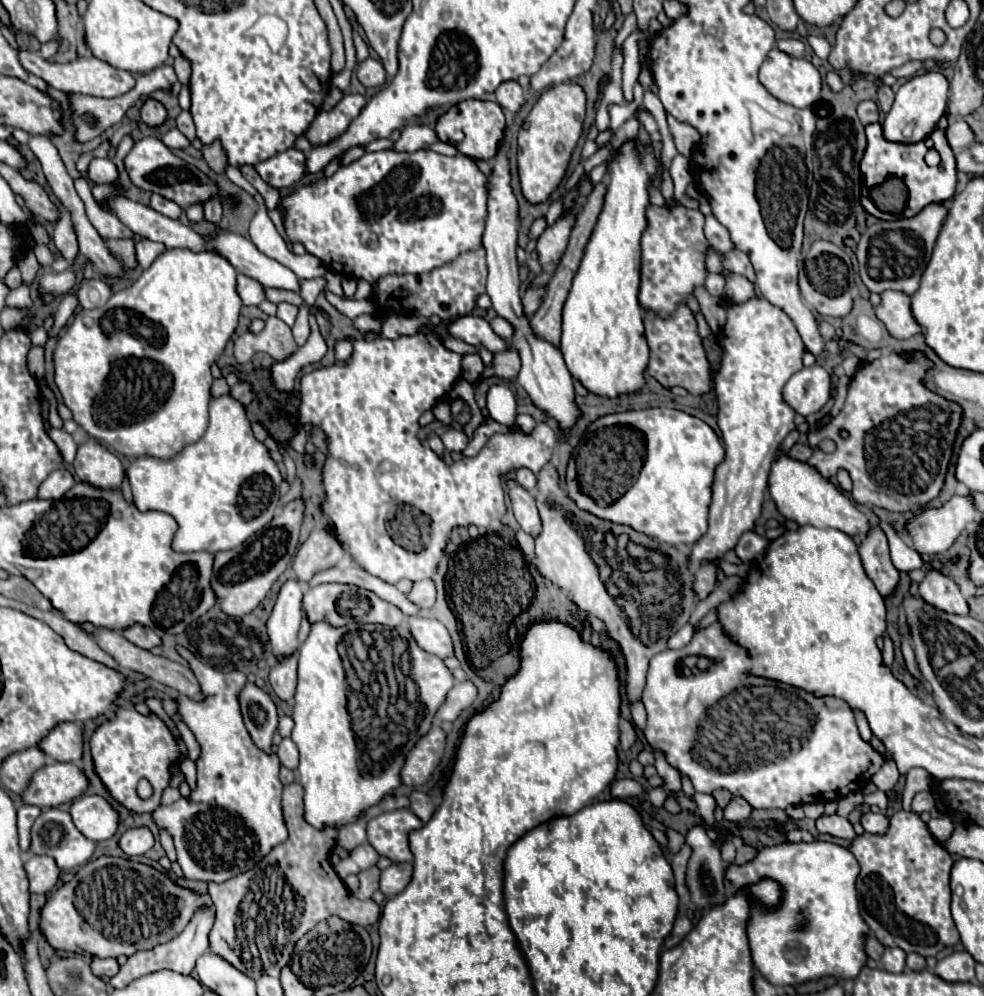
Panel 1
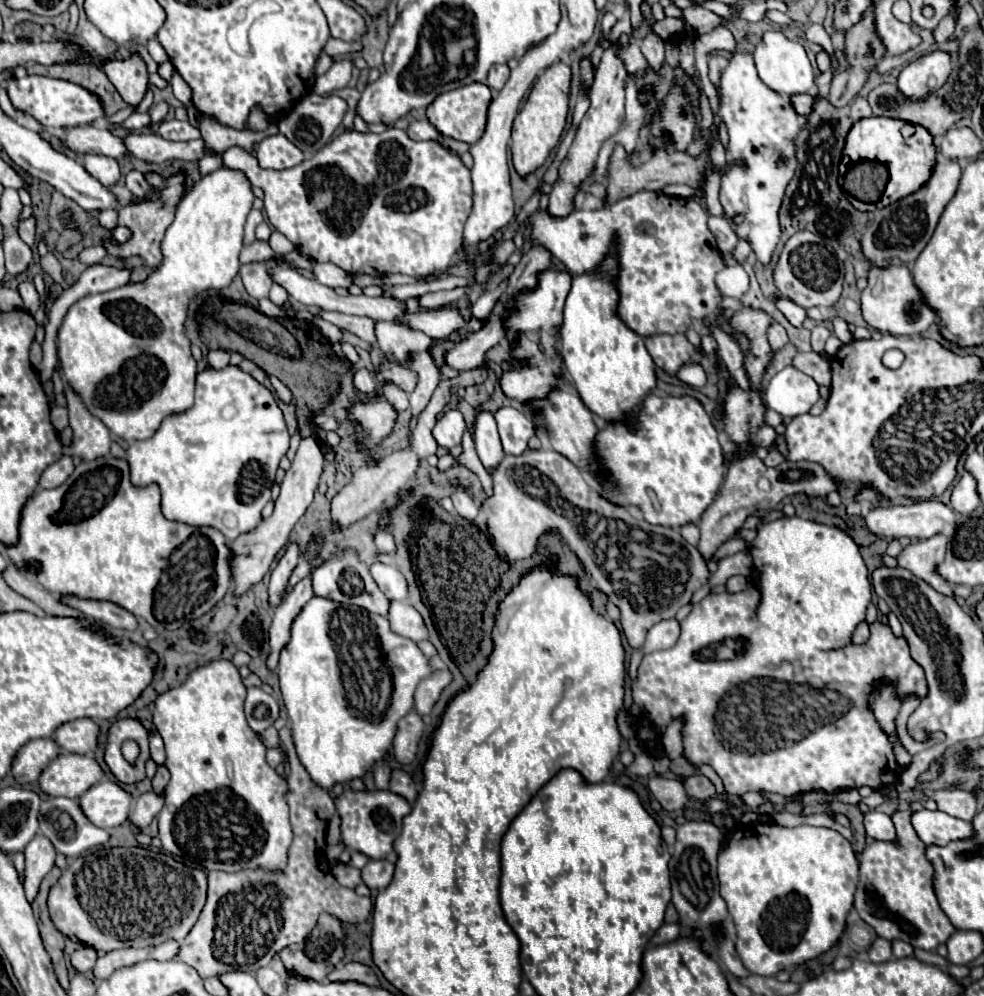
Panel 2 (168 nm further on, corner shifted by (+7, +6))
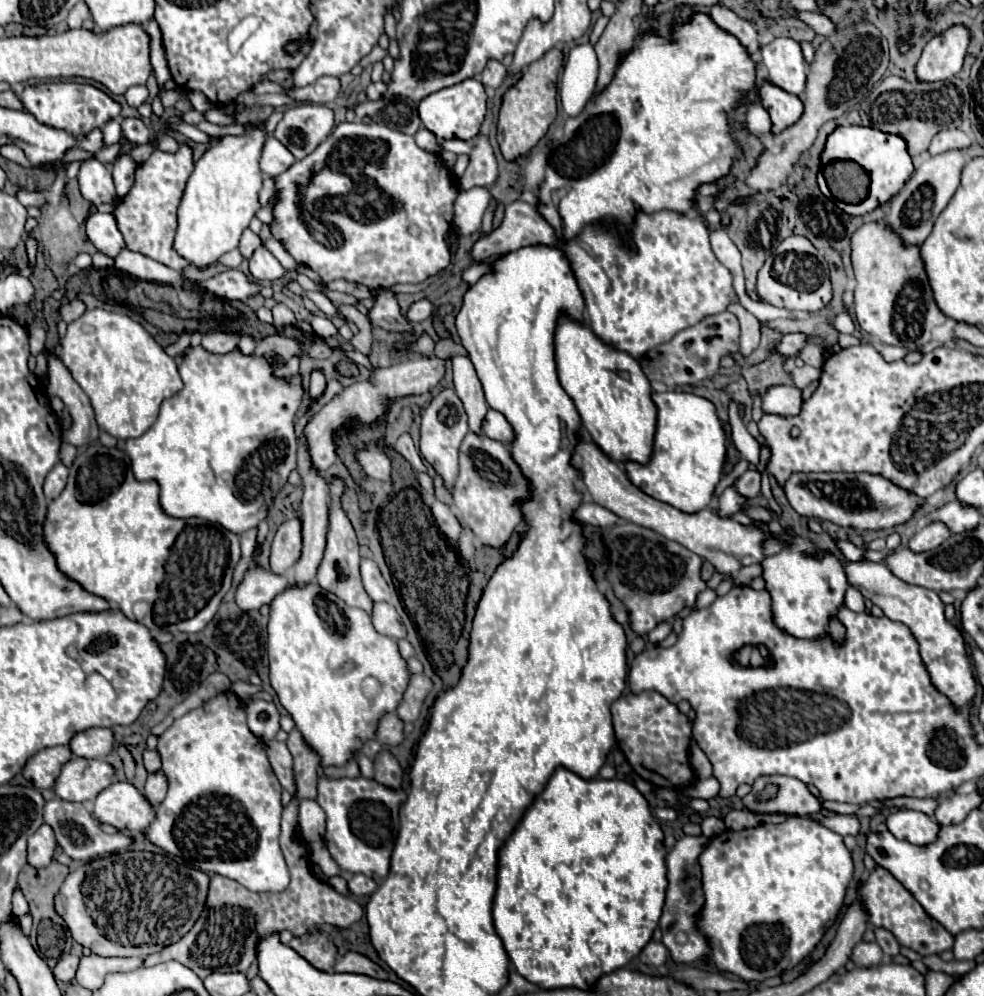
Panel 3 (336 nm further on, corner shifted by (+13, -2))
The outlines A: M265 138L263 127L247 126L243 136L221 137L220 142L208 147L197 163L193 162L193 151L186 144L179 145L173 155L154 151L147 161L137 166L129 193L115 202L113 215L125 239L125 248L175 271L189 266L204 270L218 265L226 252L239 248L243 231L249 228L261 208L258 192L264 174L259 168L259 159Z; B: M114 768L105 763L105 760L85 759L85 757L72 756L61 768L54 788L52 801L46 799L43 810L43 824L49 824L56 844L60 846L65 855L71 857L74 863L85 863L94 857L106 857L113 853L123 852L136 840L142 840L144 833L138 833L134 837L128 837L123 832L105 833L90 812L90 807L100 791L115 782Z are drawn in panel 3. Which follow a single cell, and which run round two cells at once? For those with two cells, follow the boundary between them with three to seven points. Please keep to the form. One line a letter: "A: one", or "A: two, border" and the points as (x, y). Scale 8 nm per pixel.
A: two, border (195, 163), (177, 204), (176, 227), (172, 239), (172, 247), (189, 265)
B: two, border (53, 796), (69, 801), (85, 804)

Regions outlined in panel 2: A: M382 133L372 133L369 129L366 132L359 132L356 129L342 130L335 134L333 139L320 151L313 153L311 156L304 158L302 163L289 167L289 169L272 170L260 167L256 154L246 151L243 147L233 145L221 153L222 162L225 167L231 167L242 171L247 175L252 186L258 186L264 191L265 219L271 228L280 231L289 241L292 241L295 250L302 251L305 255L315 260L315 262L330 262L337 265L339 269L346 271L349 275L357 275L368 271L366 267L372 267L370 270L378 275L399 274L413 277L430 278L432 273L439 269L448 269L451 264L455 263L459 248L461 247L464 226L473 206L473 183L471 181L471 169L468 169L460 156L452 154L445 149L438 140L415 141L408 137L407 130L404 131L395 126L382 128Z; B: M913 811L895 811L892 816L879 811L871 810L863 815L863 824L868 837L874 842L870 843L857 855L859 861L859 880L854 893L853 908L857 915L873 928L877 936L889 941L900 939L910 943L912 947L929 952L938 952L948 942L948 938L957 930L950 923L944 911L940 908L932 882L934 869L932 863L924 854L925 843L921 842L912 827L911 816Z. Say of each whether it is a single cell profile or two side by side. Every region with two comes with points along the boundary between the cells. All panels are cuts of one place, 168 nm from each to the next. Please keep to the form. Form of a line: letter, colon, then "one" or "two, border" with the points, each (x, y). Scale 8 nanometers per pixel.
A: one
B: two, border (891, 816), (896, 839), (894, 841), (874, 840)

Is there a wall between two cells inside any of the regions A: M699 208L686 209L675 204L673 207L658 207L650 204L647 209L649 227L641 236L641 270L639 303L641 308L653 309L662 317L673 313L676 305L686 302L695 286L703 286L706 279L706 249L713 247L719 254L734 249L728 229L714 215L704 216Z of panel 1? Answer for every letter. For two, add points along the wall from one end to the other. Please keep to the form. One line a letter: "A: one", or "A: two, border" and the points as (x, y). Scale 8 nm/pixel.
A: two, border (704, 216), (703, 234), (708, 245)

